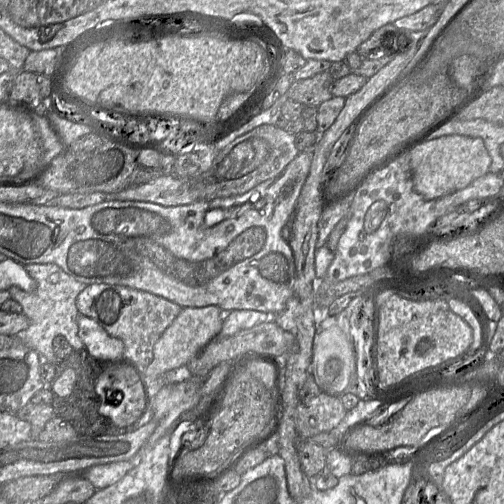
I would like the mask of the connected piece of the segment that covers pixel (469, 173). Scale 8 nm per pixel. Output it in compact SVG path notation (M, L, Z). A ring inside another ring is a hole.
M448 135L430 139L410 151L414 190L425 199L438 200L463 189L490 172L491 157L480 138Z

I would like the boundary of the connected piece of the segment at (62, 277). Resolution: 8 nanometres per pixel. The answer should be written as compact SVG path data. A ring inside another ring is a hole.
M33 263L24 266L29 275L37 282L37 289L34 292L26 292L16 286L8 289L10 298L22 305L24 315L30 321L29 327L23 332L22 344L35 350L43 361L59 364L53 344L57 335L64 336L75 351L85 348L79 337L79 310L76 300L87 285L77 281L55 263Z

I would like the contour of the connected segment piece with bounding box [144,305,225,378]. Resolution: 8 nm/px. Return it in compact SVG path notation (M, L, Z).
M214 305L183 308L155 343L153 361L144 370L144 375L157 378L168 371L187 367L188 362L220 333L224 314L219 307Z

